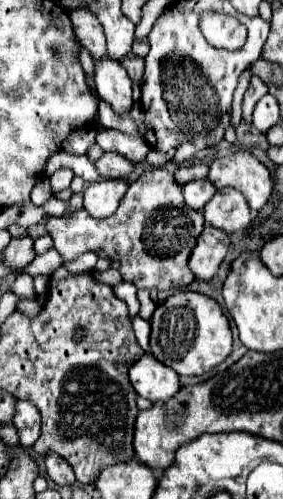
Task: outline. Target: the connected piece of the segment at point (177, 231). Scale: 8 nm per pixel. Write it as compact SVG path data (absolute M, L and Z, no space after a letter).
M151 168L129 184L129 190L113 216L99 220L89 216L85 208L79 208L65 212L59 218L49 218L45 228L63 260L73 260L91 250L119 262L119 272L125 282L161 292L181 290L195 282L187 262L203 232L203 222L203 214L185 204L175 176L165 168Z

